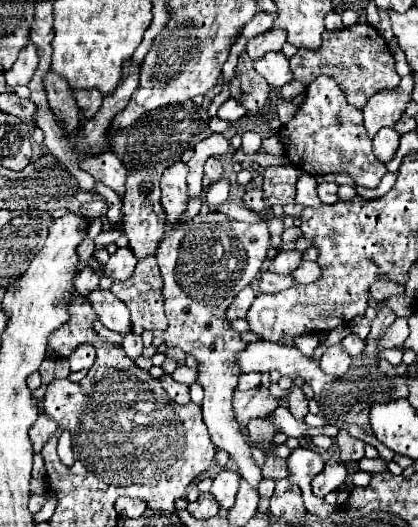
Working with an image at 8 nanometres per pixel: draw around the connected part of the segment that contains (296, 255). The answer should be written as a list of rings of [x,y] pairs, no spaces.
[[[281,250],[275,256],[275,260],[271,260],[269,270],[271,272],[281,272],[281,274],[291,274],[293,268],[301,264],[301,260],[303,260],[303,252],[299,252],[299,250],[289,250],[289,252]]]

